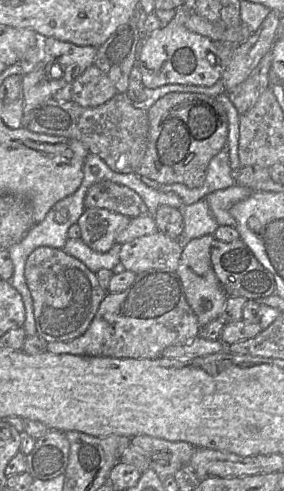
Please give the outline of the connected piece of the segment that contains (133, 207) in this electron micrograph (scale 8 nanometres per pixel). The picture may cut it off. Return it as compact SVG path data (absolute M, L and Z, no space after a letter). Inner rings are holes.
M108 180L93 184L84 199L85 209L104 208L130 218L148 214L141 197L127 186Z

